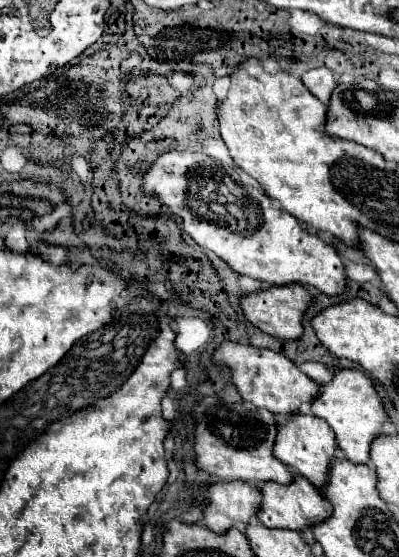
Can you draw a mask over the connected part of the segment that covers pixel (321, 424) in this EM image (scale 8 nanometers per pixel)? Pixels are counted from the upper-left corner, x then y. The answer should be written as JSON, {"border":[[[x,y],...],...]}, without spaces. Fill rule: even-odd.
{"border":[[[298,413],[298,415],[290,415],[288,425],[278,427],[274,455],[284,465],[288,465],[294,473],[306,477],[316,487],[324,487],[324,483],[328,481],[330,465],[336,459],[336,453],[338,453],[338,443],[336,443],[334,431],[328,427],[326,421],[322,421],[318,417]]]}

